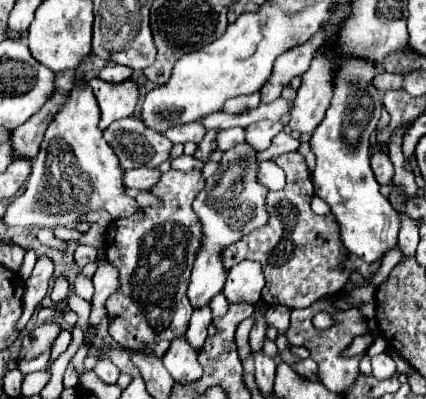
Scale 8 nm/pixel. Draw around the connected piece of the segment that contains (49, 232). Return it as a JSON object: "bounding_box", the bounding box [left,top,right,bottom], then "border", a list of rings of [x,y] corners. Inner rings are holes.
{"bounding_box":[37,228,68,251],"border":[[[42,228],[37,233],[39,241],[51,248],[58,249],[61,251],[68,249],[68,243],[56,238],[53,235],[53,230],[49,228]]]}

